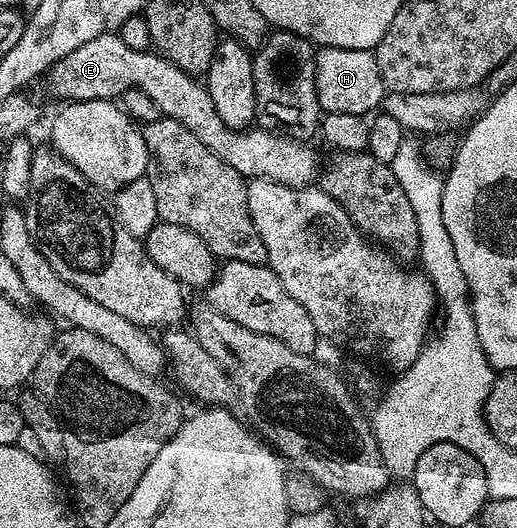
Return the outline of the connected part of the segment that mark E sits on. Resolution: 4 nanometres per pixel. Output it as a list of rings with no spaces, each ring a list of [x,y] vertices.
[[[116,32],[86,40],[82,48],[74,48],[74,52],[62,56],[50,67],[46,80],[48,90],[54,97],[74,102],[95,98],[116,100],[127,90],[146,92],[146,96],[158,104],[163,117],[178,120],[178,124],[190,128],[190,132],[198,136],[198,140],[202,140],[210,152],[226,160],[226,164],[230,164],[230,168],[237,170],[246,180],[270,178],[287,186],[311,186],[322,170],[322,162],[320,166],[307,141],[289,138],[287,134],[275,130],[231,130],[222,124],[222,116],[218,116],[218,108],[214,108],[214,100],[203,81],[182,72],[182,68],[161,54],[152,50],[135,50],[122,44]]]

